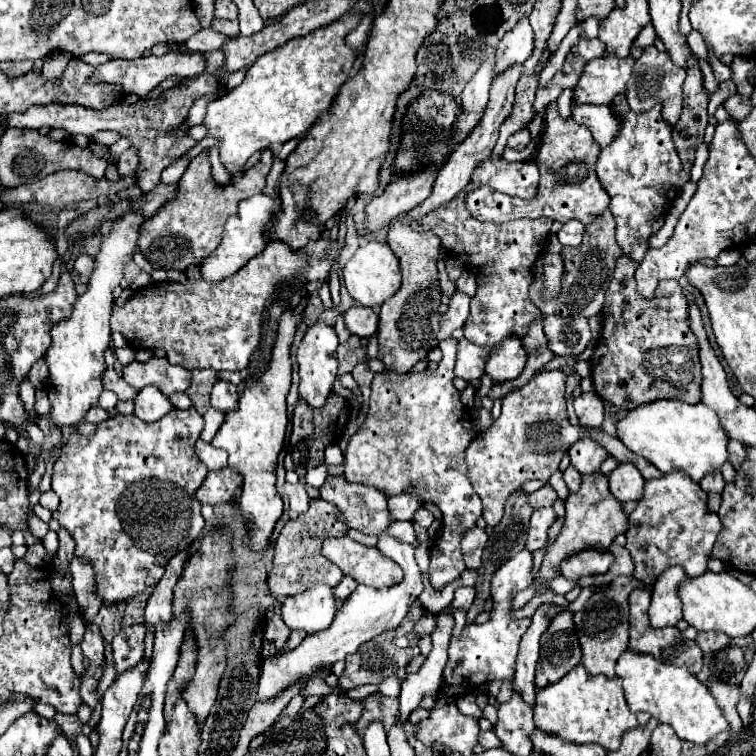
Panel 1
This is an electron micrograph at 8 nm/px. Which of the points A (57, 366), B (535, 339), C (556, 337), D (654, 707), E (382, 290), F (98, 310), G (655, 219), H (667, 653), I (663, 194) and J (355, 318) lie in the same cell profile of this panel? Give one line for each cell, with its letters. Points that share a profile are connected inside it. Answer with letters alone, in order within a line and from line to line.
A F
B
C
D
E
G I
H
J

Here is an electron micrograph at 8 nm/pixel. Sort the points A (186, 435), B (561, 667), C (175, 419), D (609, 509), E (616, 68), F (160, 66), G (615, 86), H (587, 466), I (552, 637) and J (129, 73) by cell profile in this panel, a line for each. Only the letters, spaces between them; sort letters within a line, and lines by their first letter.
A C
B I
D
E G
F J
H

